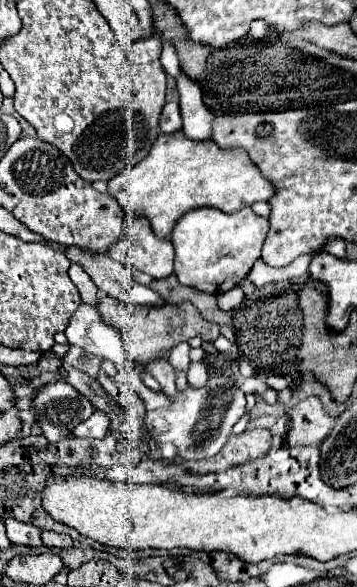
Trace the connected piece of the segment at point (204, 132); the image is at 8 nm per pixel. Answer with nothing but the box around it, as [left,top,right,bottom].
[177,74,213,140]

